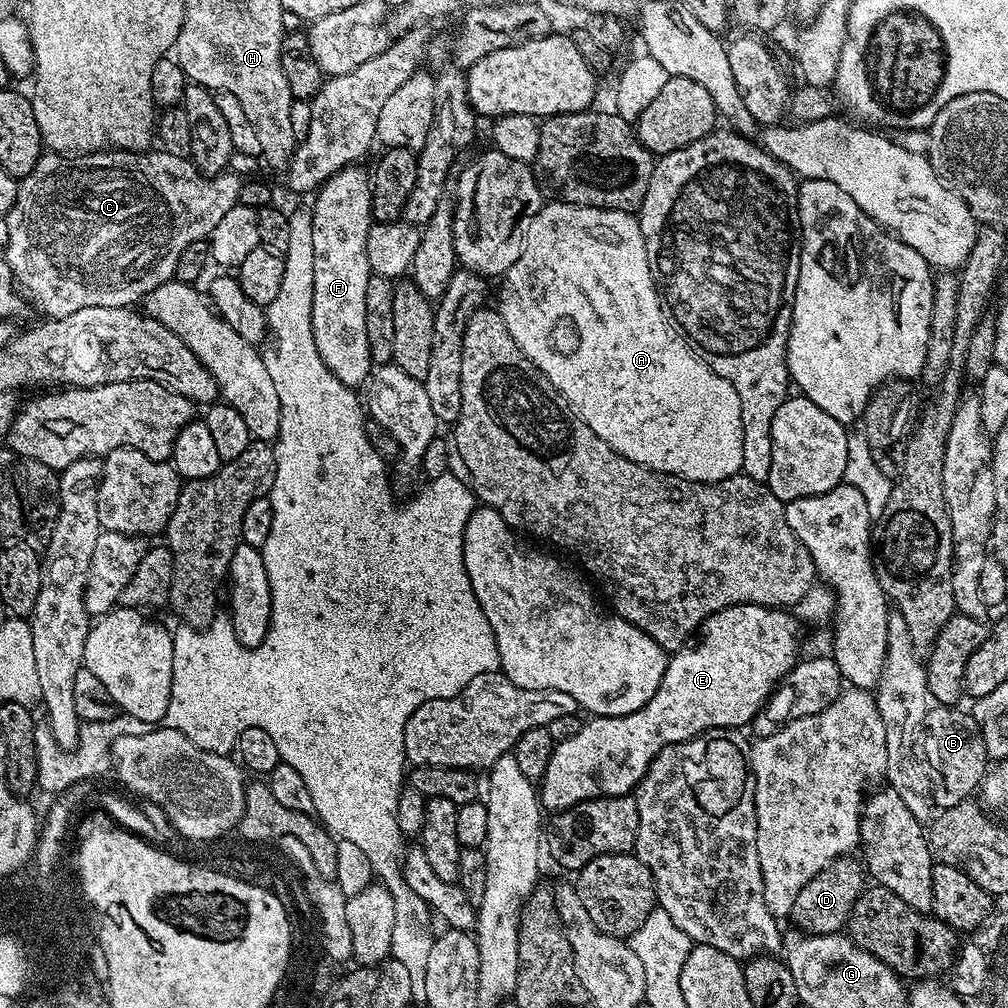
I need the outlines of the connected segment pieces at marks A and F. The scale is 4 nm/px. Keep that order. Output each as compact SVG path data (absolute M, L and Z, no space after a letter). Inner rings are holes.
M548 202L540 207L538 214L530 218L530 226L524 229L522 254L518 262L504 273L500 284L500 317L510 330L510 338L518 342L518 350L538 366L538 370L558 390L561 400L602 442L606 442L622 458L640 464L651 472L665 472L667 476L677 476L683 480L696 480L700 484L719 484L721 480L742 472L742 402L738 402L738 390L726 382L706 362L697 356L692 345L684 339L675 324L671 323L662 307L656 280L646 258L646 242L642 238L639 219L631 212L619 212L609 208L583 208L577 204Z
M360 166L343 168L315 193L316 204L311 205L314 222L314 298L312 299L312 329L314 346L322 354L322 362L342 383L357 386L369 379L373 371L370 338L366 338L366 282L372 275L366 258L366 238L373 226L372 181Z

